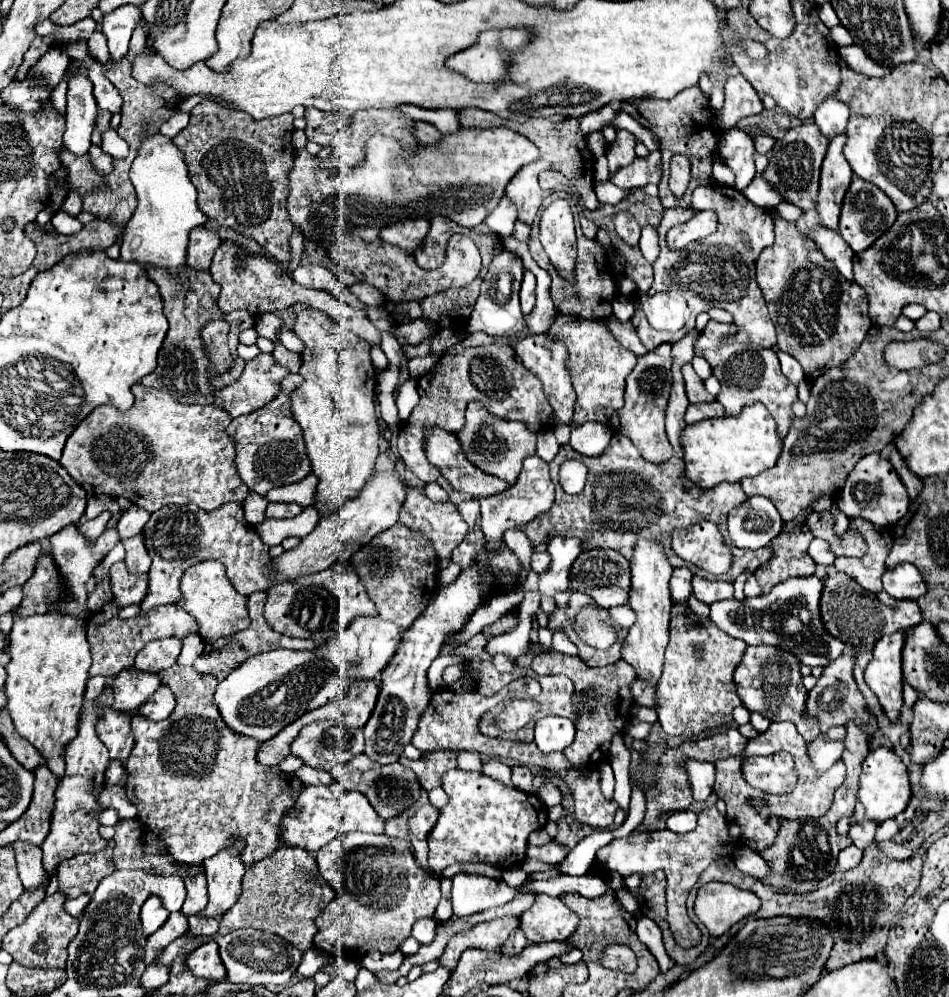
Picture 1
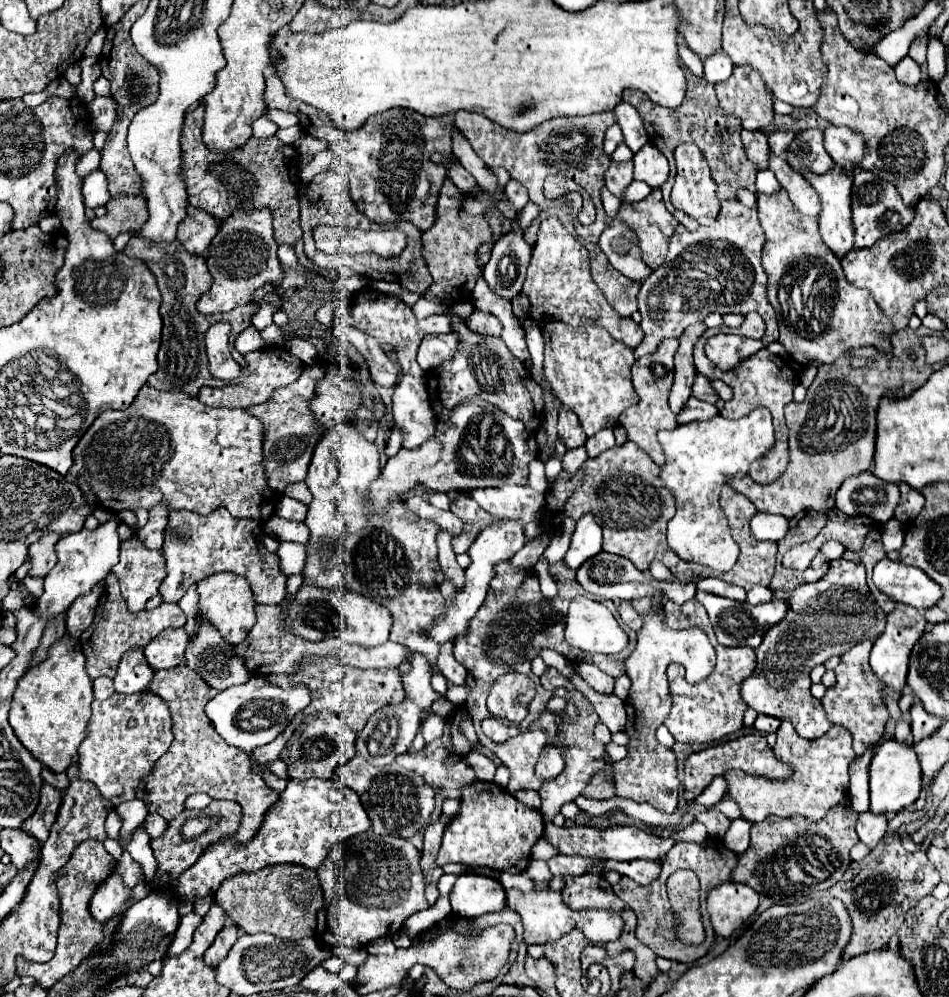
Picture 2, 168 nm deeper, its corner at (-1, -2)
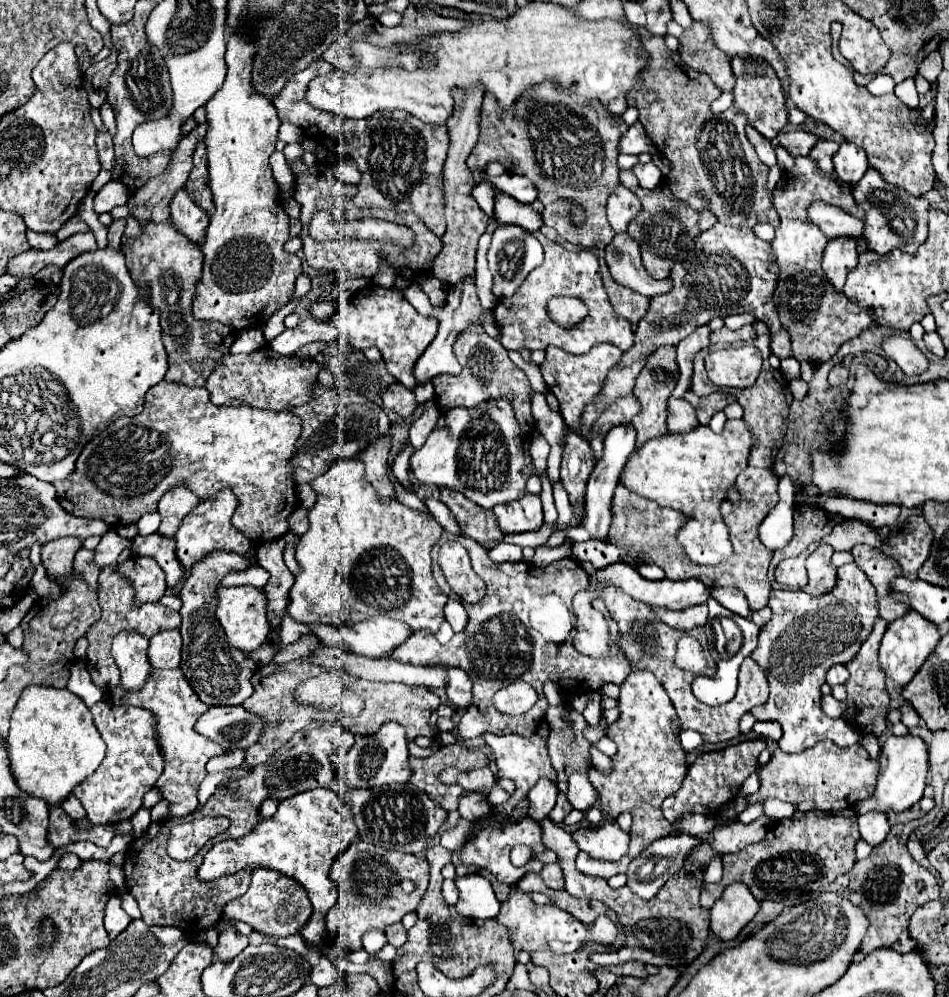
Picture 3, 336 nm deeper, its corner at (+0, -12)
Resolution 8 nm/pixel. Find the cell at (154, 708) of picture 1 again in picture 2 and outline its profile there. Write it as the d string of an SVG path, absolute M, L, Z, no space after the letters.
M113 693L105 701L93 701L93 715L89 721L89 735L79 747L77 765L79 779L93 783L99 793L115 807L123 801L135 799L135 787L155 767L173 741L171 715L167 703L151 693L119 695Z

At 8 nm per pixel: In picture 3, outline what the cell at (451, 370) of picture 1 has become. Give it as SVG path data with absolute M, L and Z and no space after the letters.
M470 325L456 337L454 355L456 355L458 363L462 365L462 373L458 377L438 375L432 379L434 391L436 391L434 401L442 413L446 413L454 407L478 407L490 399L506 399L512 403L516 421L520 421L520 423L532 421L532 415L530 415L532 387L530 387L528 377L524 375L522 369L518 369L510 361L508 351L496 339L488 337L488 333L484 331L482 325Z

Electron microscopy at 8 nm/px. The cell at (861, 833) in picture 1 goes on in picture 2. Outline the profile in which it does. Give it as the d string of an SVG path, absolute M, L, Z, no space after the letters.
M865 811L865 813L859 815L859 819L857 819L857 835L865 845L875 847L883 839L885 831L887 831L885 815L875 815L871 811Z

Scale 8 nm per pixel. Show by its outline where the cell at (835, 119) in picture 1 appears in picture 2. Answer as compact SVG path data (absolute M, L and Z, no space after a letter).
M829 125L825 129L825 149L833 157L835 165L845 171L855 171L859 169L859 161L865 151L865 139L849 127Z

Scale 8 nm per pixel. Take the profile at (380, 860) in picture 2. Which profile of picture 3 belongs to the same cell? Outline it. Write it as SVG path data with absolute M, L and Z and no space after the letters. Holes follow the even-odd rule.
M354 841L342 851L330 867L330 877L338 887L338 901L326 915L326 937L328 947L342 947L346 951L362 949L362 935L368 929L384 931L388 925L400 923L406 913L416 911L428 889L428 861L410 853L384 851L368 841ZM402 881L414 881L416 889L406 893Z

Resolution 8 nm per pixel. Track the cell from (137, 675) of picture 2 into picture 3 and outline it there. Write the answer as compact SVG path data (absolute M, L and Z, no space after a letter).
M122 631L112 645L112 657L120 669L120 687L138 691L152 675L152 665L146 657L148 639L134 631Z

